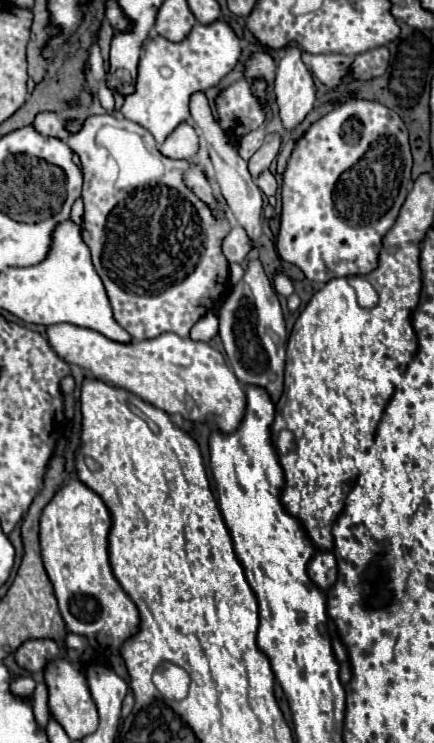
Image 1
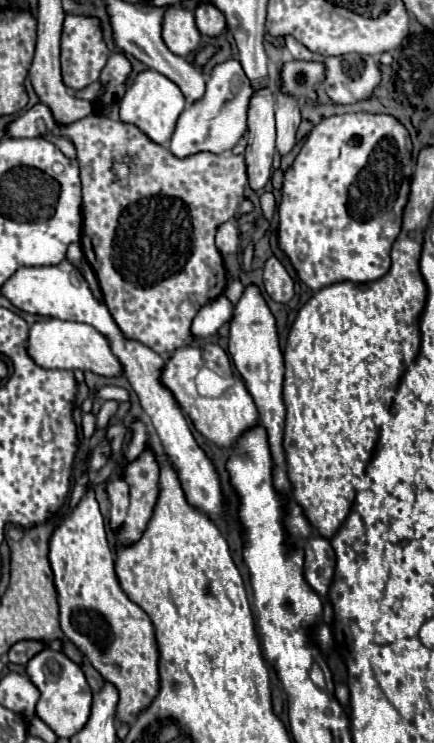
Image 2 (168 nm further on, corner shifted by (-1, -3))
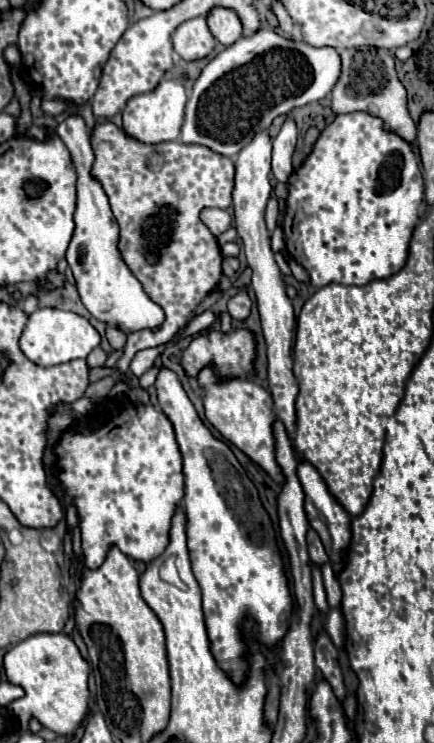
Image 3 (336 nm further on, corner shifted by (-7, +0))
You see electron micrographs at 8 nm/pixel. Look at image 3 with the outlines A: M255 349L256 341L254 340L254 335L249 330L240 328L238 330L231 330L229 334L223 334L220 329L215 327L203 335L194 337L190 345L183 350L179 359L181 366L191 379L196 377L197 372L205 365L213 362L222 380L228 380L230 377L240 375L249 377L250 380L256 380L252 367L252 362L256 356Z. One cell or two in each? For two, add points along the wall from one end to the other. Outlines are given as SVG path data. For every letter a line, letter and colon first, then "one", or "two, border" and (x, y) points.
A: one

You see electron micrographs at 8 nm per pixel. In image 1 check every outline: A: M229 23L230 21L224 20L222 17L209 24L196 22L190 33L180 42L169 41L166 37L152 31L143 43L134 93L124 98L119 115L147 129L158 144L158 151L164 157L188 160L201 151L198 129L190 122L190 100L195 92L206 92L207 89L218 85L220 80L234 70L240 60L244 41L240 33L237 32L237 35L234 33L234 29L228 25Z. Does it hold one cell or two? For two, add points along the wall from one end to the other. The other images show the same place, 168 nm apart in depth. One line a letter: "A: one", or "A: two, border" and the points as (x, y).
A: two, border (189, 122), (182, 122), (158, 145)

